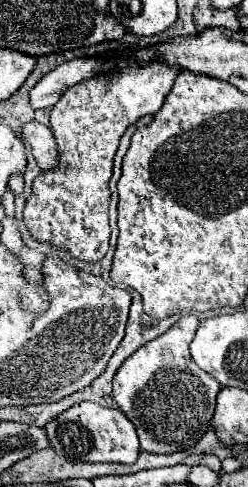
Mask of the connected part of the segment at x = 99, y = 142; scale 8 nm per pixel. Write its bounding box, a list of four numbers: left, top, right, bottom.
[23,66,179,262]

